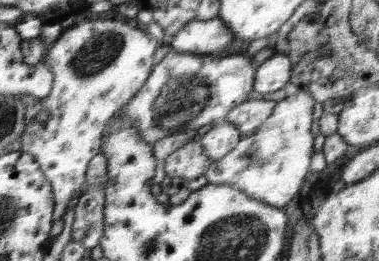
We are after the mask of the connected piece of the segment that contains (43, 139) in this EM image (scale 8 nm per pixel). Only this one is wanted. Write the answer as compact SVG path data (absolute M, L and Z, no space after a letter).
M121 17L113 20L80 20L73 27L65 29L61 39L47 52L44 59L44 64L56 75L52 94L43 100L28 94L21 96L27 106L27 131L23 133L21 140L22 151L33 154L41 162L42 169L53 184L57 202L54 217L57 222L63 220L69 204L73 202L73 196L81 192L83 184L88 182L89 168L102 152L109 121L140 93L152 77L157 66L155 54L161 44L145 27L137 26L134 21L126 21Z

